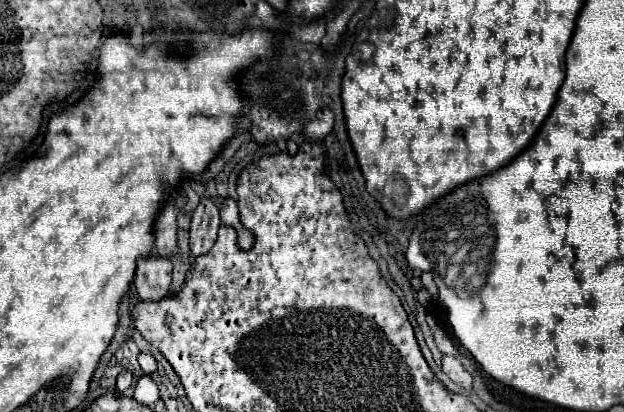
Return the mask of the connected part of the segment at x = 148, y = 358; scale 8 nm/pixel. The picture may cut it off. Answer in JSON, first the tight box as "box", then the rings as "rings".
{"box":[138,352,156,374],"rings":[[[140,352],[138,354],[138,364],[146,374],[152,374],[156,370],[156,360],[154,360],[154,356],[150,352]]]}

